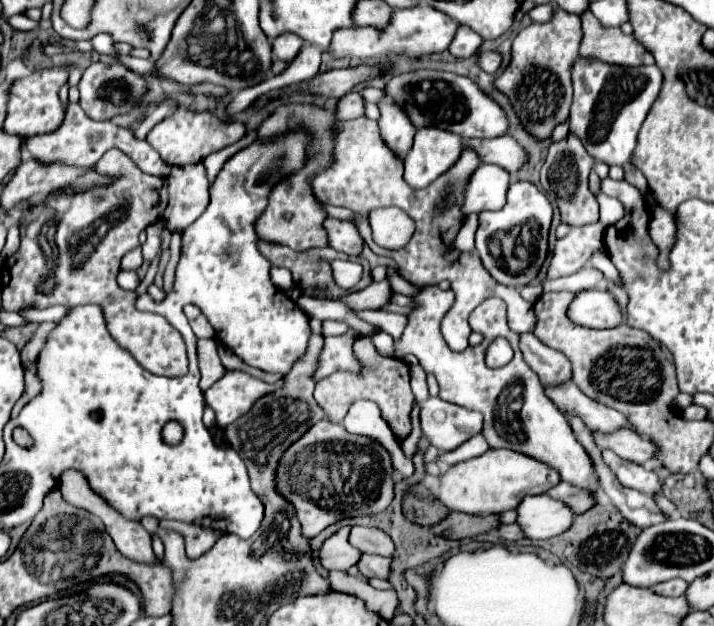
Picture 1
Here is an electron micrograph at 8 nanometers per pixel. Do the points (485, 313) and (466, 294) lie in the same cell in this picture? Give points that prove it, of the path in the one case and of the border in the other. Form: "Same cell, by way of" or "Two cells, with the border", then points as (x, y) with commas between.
Two cells, with the border (473, 331), (470, 323), (471, 313), (484, 300), (498, 297), (504, 300), (507, 305), (509, 328), (521, 335)

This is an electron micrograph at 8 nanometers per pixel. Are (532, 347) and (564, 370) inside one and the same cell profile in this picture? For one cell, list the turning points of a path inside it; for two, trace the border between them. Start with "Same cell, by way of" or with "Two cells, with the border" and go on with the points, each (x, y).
Same cell, by way of (563, 362)

